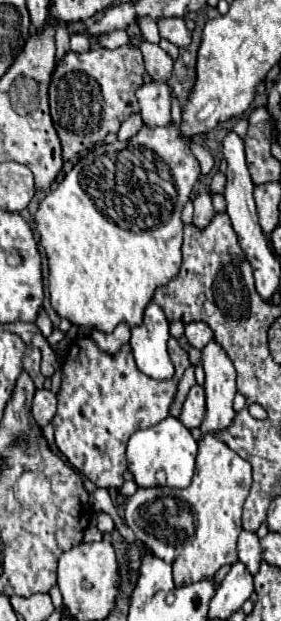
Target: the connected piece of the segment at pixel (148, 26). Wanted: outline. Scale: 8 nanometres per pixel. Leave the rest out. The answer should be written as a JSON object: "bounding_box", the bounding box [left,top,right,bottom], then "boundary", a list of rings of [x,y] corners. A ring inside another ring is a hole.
{"bounding_box":[136,17,160,43],"boundary":[[[138,17],[136,25],[140,27],[140,31],[142,31],[142,35],[144,35],[146,41],[150,41],[150,43],[158,43],[160,41],[158,25],[156,25],[154,19],[150,19],[150,17]]]}

